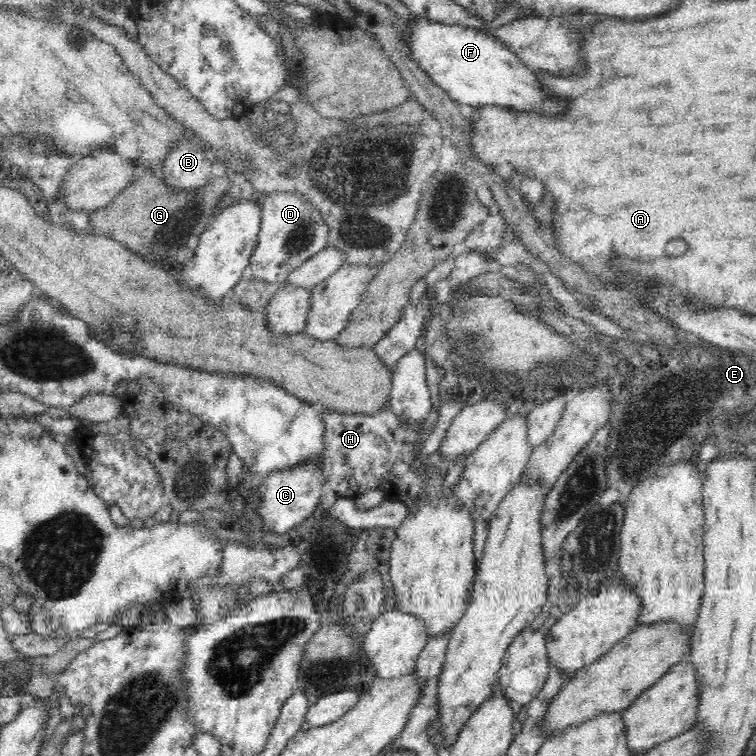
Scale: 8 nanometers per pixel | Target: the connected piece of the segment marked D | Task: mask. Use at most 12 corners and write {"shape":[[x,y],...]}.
{"shape":[[298,187],[261,197],[243,276],[283,283],[328,246],[323,208]]}

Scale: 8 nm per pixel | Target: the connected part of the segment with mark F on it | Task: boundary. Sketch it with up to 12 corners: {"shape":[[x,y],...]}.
{"shape":[[420,18],[412,57],[461,105],[560,118],[513,52]]}

